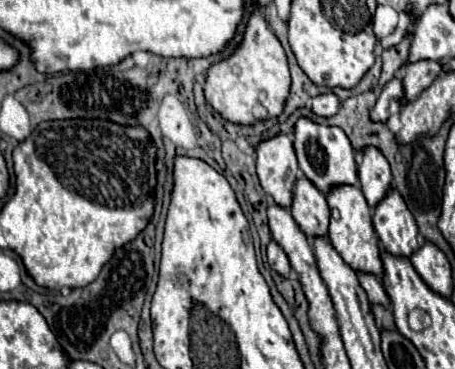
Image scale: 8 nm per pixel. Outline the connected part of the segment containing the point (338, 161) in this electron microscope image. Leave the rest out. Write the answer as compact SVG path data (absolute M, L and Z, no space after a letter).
M299 118L295 124L293 148L299 160L301 172L321 190L327 192L333 184L357 184L357 164L347 134L339 126L317 124L309 118Z

